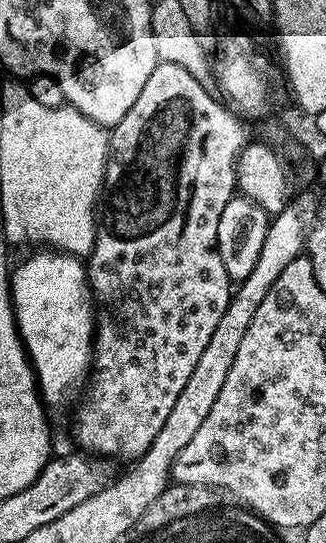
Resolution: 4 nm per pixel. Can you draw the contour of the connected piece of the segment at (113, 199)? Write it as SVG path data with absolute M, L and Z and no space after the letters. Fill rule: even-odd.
M157 63L154 73L150 73L150 81L146 81L146 85L142 87L142 93L138 95L138 101L134 101L134 105L130 105L130 113L126 113L126 117L122 117L122 121L118 121L116 127L110 131L110 146L108 148L108 168L104 170L104 185L102 188L102 210L98 215L98 226L96 228L96 244L92 246L91 255L86 259L86 270L88 273L88 285L92 288L92 298L95 306L98 308L98 322L96 324L96 333L94 336L94 358L90 364L90 382L87 384L88 396L81 401L76 407L74 421L72 423L72 431L77 443L81 446L81 450L89 454L116 459L124 459L135 461L147 452L152 442L162 429L162 425L166 425L166 417L170 417L170 409L174 409L174 405L178 402L178 393L182 393L182 389L186 386L186 381L190 381L190 373L194 373L194 365L198 365L198 357L202 357L203 351L206 350L206 345L210 345L210 337L214 337L214 328L217 327L218 321L222 321L222 317L226 313L228 303L232 299L234 284L228 278L226 273L226 265L222 265L222 257L216 248L216 238L218 237L218 220L222 217L222 209L226 209L228 202L237 194L236 186L236 158L240 156L240 150L249 142L250 136L244 128L244 123L232 111L227 111L224 107L212 107L212 94L209 88L204 87L198 81L194 81L194 77L190 77L186 73L186 69L182 69L182 65L174 65L173 63Z

